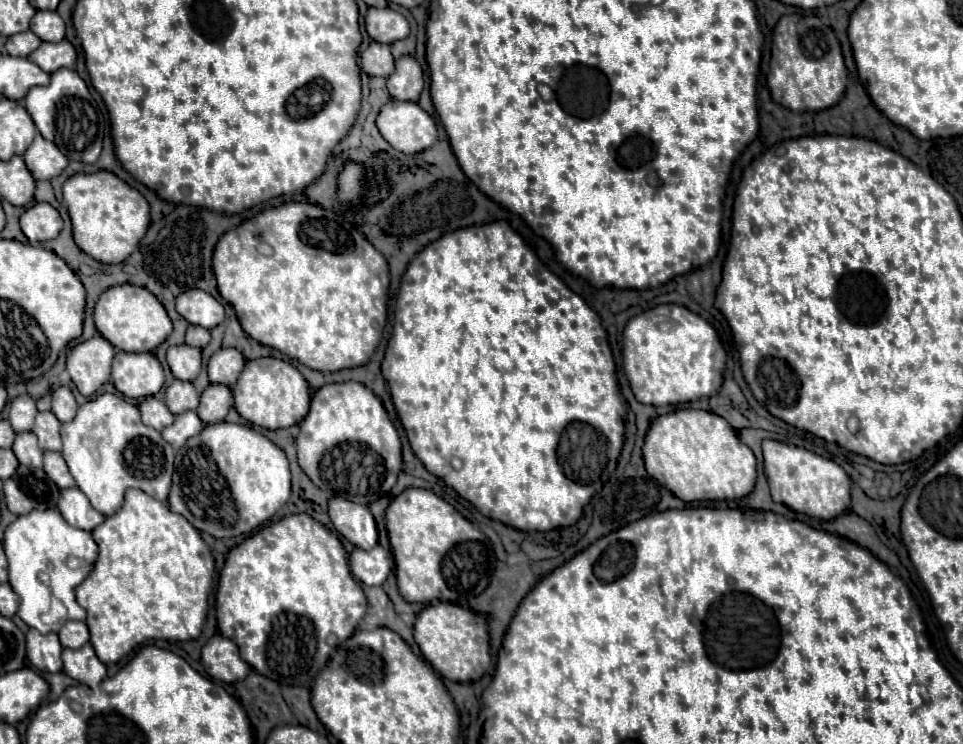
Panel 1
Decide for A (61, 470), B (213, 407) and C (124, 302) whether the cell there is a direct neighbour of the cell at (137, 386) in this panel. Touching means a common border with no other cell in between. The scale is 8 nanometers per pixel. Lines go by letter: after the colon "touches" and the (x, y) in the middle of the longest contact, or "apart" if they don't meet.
A: apart
B: apart
C: touches (135, 351)

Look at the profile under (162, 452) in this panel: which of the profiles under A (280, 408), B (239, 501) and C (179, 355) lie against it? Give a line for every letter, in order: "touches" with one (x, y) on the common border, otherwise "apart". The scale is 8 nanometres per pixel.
A: apart
B: touches (171, 477)
C: apart

